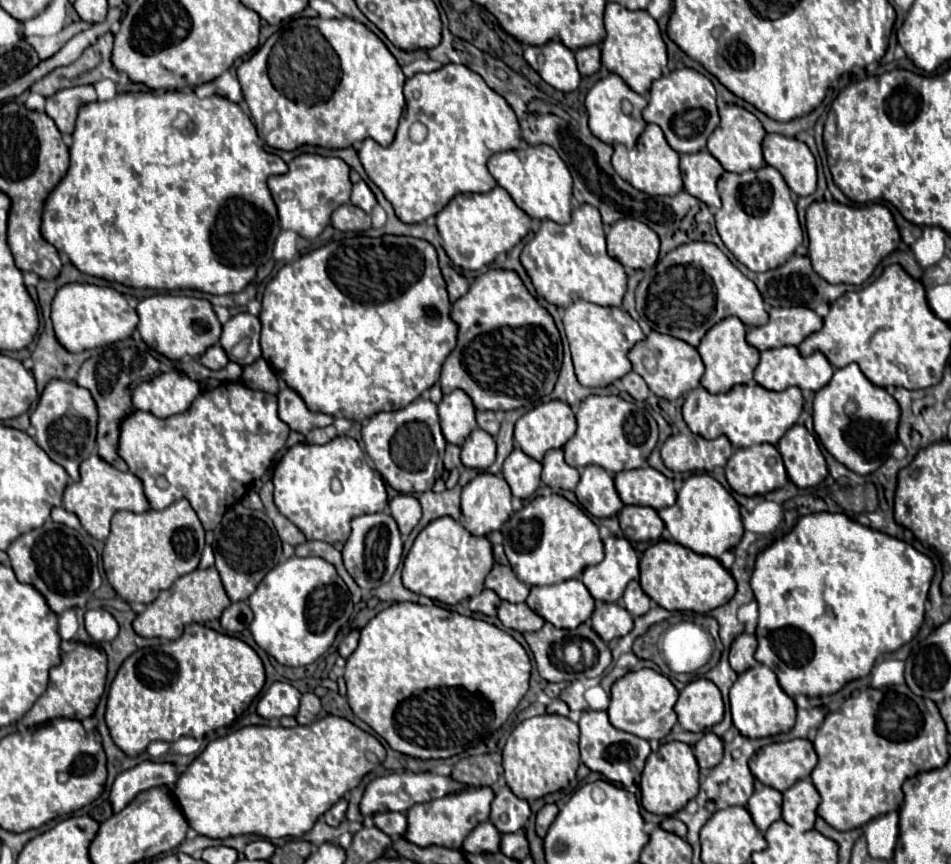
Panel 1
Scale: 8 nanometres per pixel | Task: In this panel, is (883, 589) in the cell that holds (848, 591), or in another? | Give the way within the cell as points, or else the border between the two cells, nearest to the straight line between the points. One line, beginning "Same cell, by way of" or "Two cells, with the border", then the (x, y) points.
Same cell, by way of (882, 588)

